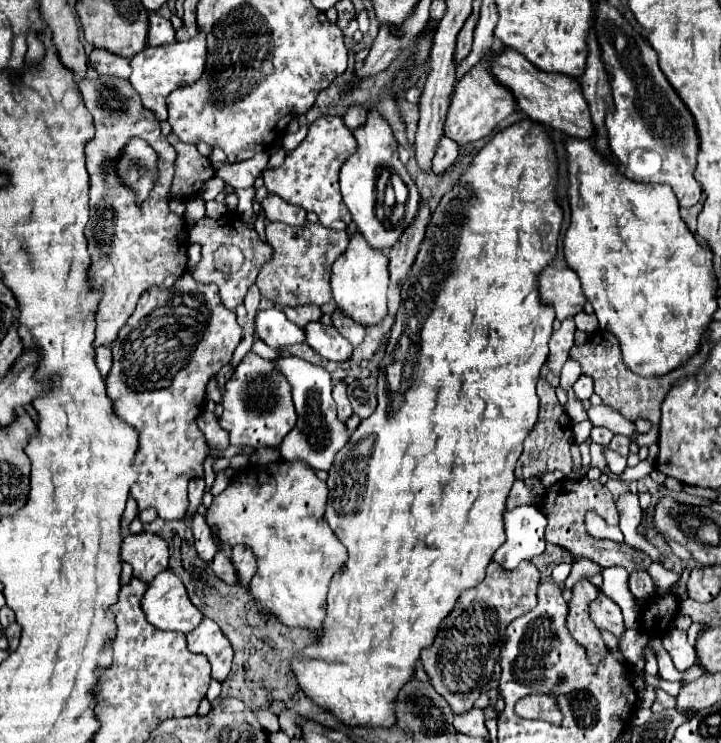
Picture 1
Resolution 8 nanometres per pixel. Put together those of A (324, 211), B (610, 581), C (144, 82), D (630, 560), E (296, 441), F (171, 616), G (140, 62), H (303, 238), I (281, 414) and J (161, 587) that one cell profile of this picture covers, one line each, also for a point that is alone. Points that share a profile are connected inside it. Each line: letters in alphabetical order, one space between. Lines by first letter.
A
B
C G
D
E
F J
H
I

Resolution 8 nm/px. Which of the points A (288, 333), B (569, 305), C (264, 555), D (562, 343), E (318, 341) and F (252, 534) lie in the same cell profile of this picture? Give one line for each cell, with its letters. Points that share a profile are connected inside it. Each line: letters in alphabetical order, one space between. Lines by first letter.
A
B
C F
D
E

